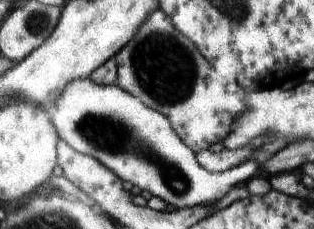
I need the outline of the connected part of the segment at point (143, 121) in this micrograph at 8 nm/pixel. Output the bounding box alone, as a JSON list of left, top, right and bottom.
[47,79,259,209]

